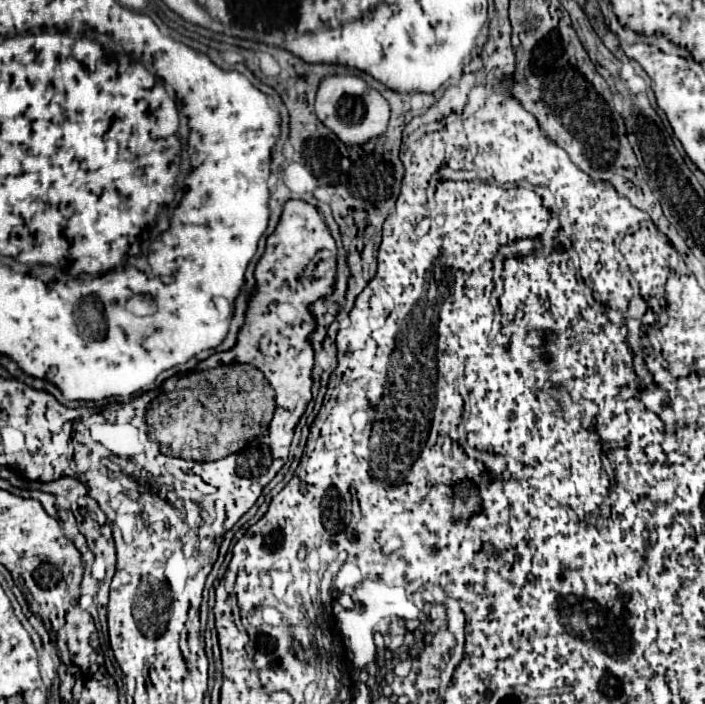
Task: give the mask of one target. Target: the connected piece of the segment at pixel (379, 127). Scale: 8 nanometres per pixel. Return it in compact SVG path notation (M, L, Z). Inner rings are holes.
M330 75L322 79L316 93L316 117L336 133L336 137L348 147L358 147L386 131L390 107L388 101L360 77L354 75Z

